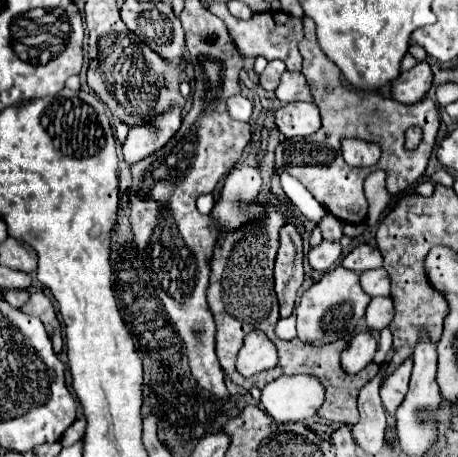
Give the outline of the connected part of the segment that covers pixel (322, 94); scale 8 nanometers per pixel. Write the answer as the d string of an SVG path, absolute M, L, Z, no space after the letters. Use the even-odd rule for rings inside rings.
M303 18L305 38L299 44L303 56L303 76L311 88L313 100L321 110L323 126L319 132L307 138L289 138L283 140L275 150L275 162L279 168L287 170L295 176L313 196L317 202L325 206L327 212L337 216L347 224L359 224L367 218L367 200L363 194L363 180L375 172L385 170L387 174L387 190L389 192L403 192L409 184L413 184L419 176L425 174L427 160L437 140L439 132L439 110L437 104L429 98L417 104L401 104L391 98L381 96L379 90L355 90L341 86L341 70L323 54L317 36L315 36L315 22L311 18ZM411 126L419 126L423 138L417 148L405 148L405 132ZM341 138L363 138L369 142L377 142L381 146L381 160L373 168L351 168L345 164L339 148Z

